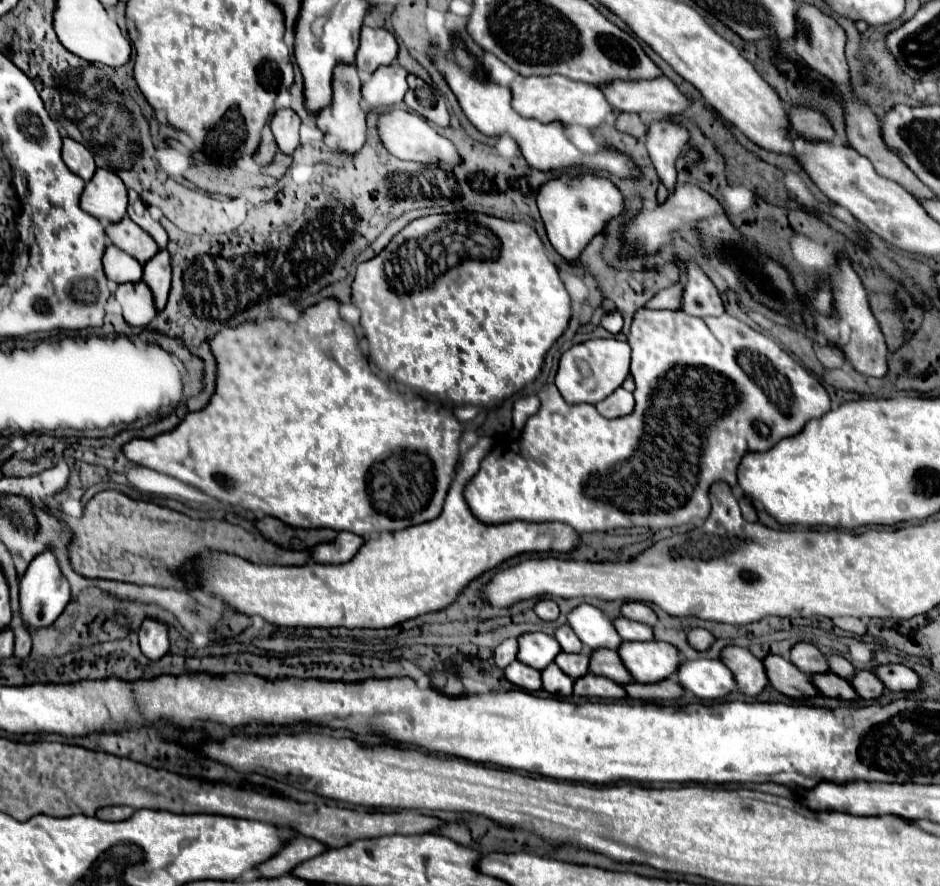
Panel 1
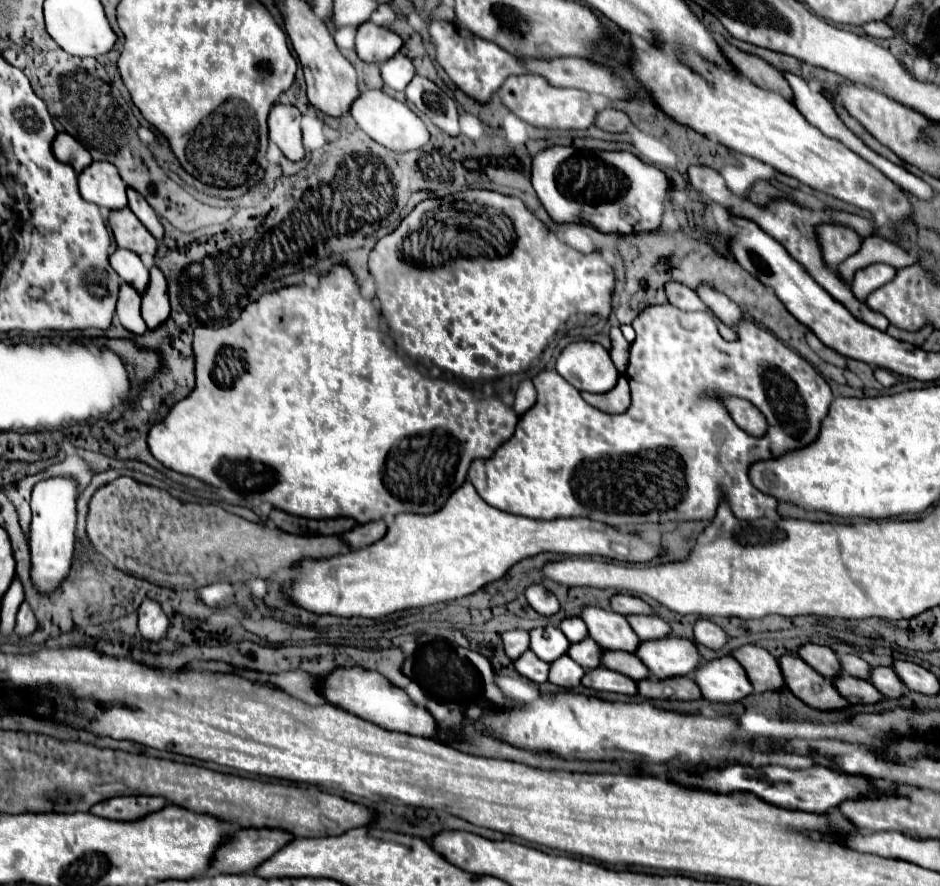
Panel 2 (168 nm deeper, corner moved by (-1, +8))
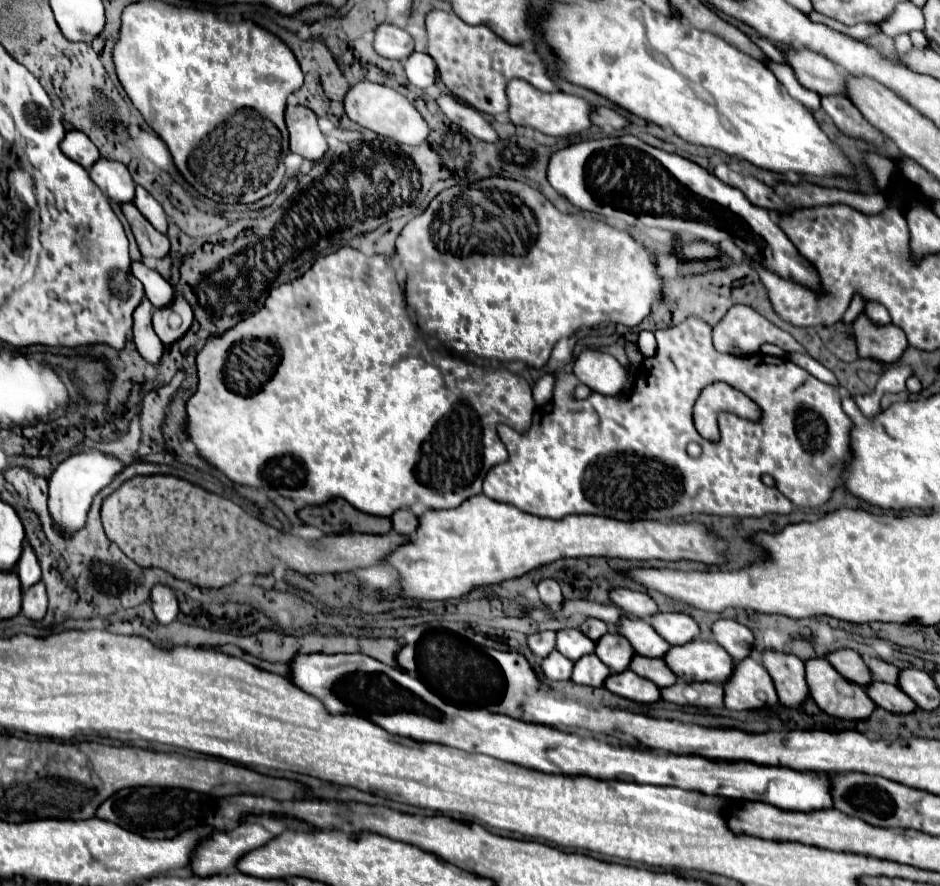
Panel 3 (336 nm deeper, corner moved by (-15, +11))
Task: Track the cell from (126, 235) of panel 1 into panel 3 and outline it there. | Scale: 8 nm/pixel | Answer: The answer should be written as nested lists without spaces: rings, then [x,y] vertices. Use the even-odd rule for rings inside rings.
[[[121,204],[123,216],[131,224],[131,230],[135,234],[135,240],[139,244],[139,250],[143,256],[153,256],[153,258],[163,258],[169,252],[169,240],[165,234],[155,232],[151,228],[149,220],[135,208],[135,204]]]

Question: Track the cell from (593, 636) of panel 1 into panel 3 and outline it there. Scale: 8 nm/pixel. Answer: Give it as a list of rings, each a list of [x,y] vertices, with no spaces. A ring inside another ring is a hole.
[[[623,618],[617,632],[623,634],[631,642],[635,652],[641,656],[663,658],[671,648],[671,644],[667,644],[667,640],[663,640],[651,628],[651,624],[647,620],[641,620],[641,618]]]

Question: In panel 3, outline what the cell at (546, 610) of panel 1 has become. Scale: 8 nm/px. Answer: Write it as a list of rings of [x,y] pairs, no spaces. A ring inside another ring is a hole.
[[[541,580],[539,582],[539,596],[541,596],[541,602],[547,606],[547,608],[559,608],[561,602],[563,602],[563,594],[561,594],[561,588],[555,580]]]

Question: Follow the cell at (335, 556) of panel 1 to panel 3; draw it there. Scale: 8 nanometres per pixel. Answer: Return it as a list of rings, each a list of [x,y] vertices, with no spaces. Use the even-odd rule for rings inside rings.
[[[401,508],[397,510],[393,516],[393,530],[403,534],[403,536],[415,536],[415,530],[419,526],[419,518],[409,510],[409,508]]]

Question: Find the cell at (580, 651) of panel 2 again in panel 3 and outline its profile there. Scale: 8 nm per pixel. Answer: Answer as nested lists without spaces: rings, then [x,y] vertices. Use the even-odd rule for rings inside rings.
[[[607,632],[603,638],[597,640],[595,646],[597,658],[611,668],[611,672],[623,672],[627,670],[631,656],[635,656],[635,650],[631,644],[627,644],[625,636],[619,636],[617,632]]]

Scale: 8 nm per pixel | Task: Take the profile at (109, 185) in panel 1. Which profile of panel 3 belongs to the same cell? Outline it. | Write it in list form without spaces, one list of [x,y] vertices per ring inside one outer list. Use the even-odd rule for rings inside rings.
[[[99,158],[93,164],[93,168],[89,170],[89,176],[103,190],[103,194],[109,196],[111,200],[115,200],[119,204],[133,202],[135,184],[131,180],[129,170],[121,162]]]

